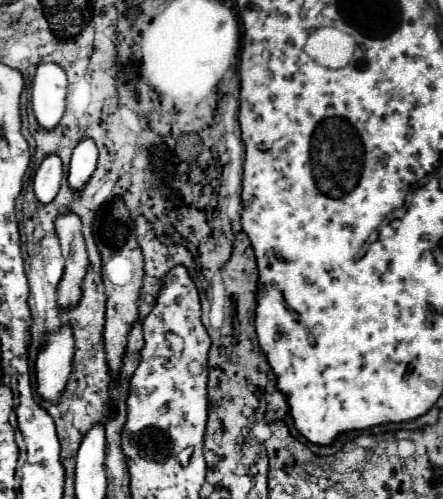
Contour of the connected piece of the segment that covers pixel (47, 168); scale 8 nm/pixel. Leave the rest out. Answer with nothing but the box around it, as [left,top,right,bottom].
[33,155,63,205]

